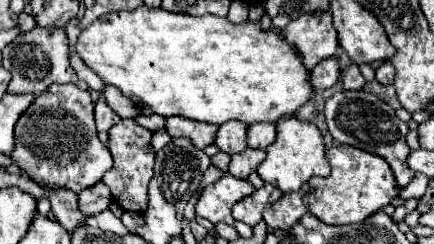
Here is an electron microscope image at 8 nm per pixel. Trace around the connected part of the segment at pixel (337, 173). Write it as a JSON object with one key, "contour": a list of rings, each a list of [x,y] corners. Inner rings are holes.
{"contour":[[[335,145],[327,149],[327,161],[331,163],[331,175],[327,179],[311,179],[309,191],[303,195],[307,209],[329,225],[361,223],[373,211],[385,207],[391,197],[397,197],[401,187],[397,185],[389,163],[383,157],[361,151],[351,145]]]}

